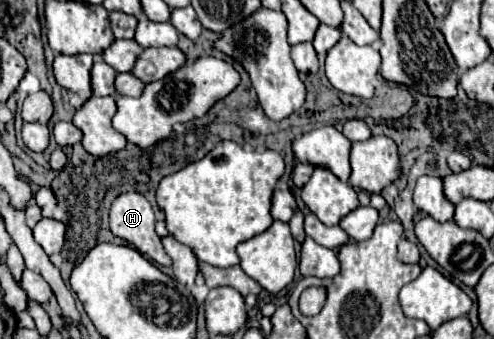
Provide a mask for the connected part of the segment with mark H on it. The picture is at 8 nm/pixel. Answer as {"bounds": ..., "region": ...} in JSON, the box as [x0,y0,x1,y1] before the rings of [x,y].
{"bounds":[109,191,171,267],"region":[[[131,191],[113,199],[109,209],[109,227],[113,235],[131,243],[157,265],[171,267],[171,259],[155,233],[153,207],[141,193]]]}

